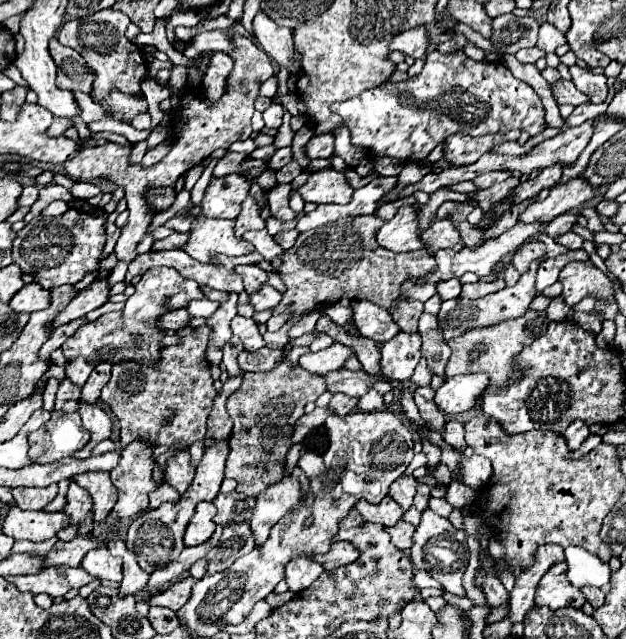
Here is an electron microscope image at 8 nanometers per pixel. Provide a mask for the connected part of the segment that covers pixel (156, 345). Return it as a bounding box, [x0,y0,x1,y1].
[62,267,204,365]

